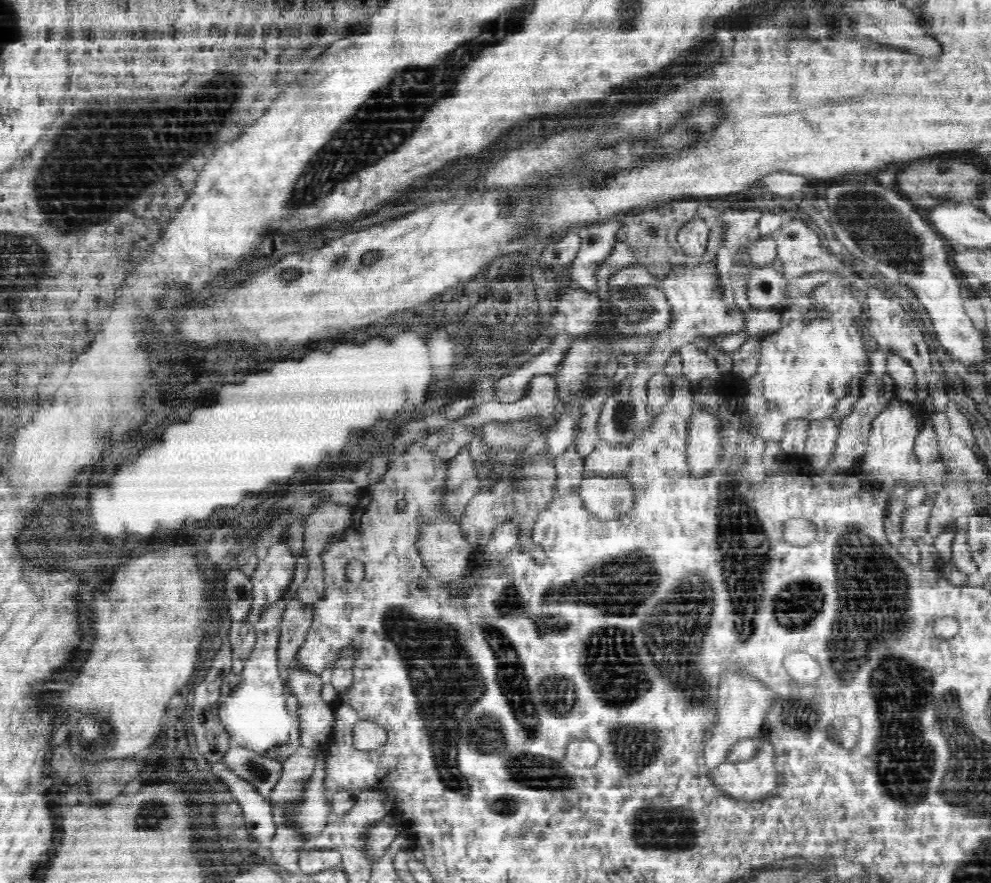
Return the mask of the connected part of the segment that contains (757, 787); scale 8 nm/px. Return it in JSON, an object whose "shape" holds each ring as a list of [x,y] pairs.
{"shape":[[[763,734],[754,738],[743,738],[732,749],[729,762],[712,767],[708,777],[717,782],[720,788],[726,789],[734,799],[760,801],[768,797],[776,786],[776,771],[772,762],[774,762],[774,751]]]}

